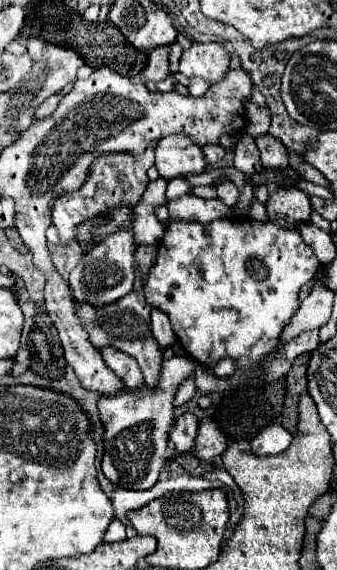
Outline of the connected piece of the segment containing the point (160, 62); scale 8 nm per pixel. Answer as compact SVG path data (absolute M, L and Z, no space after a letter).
M160 46L160 48L152 50L148 64L144 66L140 76L144 80L164 80L164 78L168 78L168 74L170 74L168 56L170 56L170 46L164 46L164 48Z

